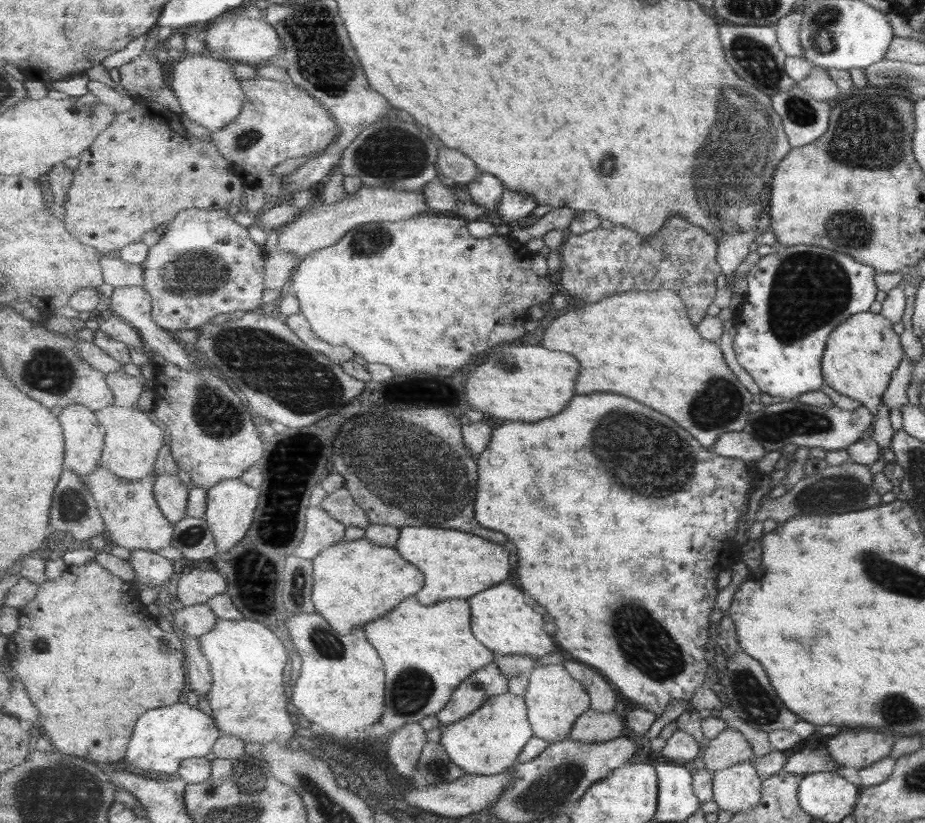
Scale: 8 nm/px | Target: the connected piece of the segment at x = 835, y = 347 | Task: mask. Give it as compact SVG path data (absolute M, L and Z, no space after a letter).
M865 311L852 314L836 324L829 333L820 360L822 382L835 392L860 402L873 418L891 373L904 355L898 334L891 329L891 325L879 313Z

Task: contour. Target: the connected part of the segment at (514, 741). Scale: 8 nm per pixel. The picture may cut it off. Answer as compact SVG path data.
M509 692L487 698L479 710L443 728L440 742L450 760L465 773L493 776L511 770L534 735L526 698Z

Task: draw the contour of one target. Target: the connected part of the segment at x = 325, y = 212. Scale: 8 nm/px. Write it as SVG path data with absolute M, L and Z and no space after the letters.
M381 187L360 188L353 194L344 193L338 203L320 205L303 212L293 222L277 230L277 248L295 253L301 260L318 250L326 249L342 240L355 227L372 222L399 222L421 213L431 212L427 197L421 190L400 191Z

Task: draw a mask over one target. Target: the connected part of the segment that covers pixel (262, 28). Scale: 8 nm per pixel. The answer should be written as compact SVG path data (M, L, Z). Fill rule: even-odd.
M230 18L215 21L206 28L205 46L207 46L207 52L213 55L251 66L275 62L275 58L279 58L277 54L283 52L283 42L277 30L265 20L255 20L255 18Z

